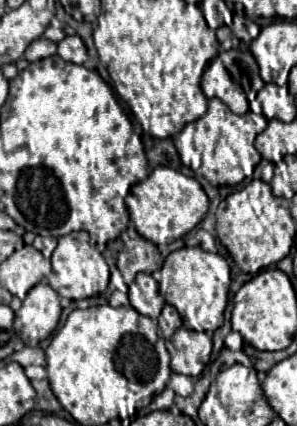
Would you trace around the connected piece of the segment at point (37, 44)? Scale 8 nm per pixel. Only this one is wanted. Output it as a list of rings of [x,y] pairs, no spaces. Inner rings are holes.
[[[37,38],[35,42],[31,42],[25,50],[25,60],[27,62],[37,62],[41,58],[47,58],[47,56],[53,56],[57,52],[57,44],[55,42],[49,42],[47,38]]]

